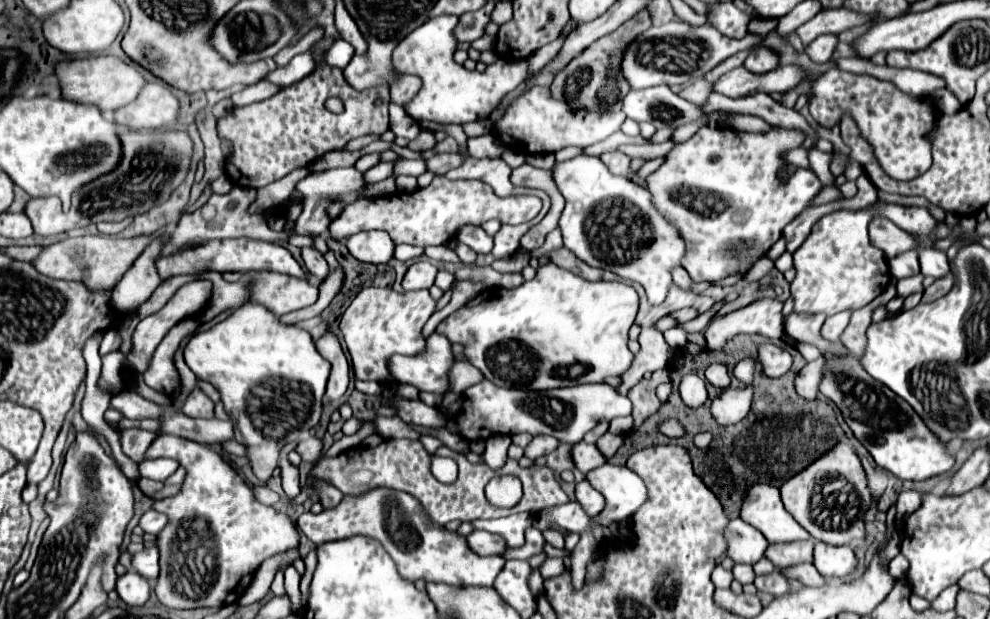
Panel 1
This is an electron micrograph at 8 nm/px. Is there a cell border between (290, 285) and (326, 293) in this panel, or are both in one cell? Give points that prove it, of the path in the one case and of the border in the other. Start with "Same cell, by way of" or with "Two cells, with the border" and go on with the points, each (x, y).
Two cells, with the border (279, 317), (290, 312), (309, 308), (312, 304), (315, 304), (319, 298), (319, 286)

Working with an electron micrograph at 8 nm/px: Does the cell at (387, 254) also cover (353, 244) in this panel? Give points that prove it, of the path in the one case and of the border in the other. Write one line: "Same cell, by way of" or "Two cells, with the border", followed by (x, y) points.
Same cell, by way of (355, 243)

